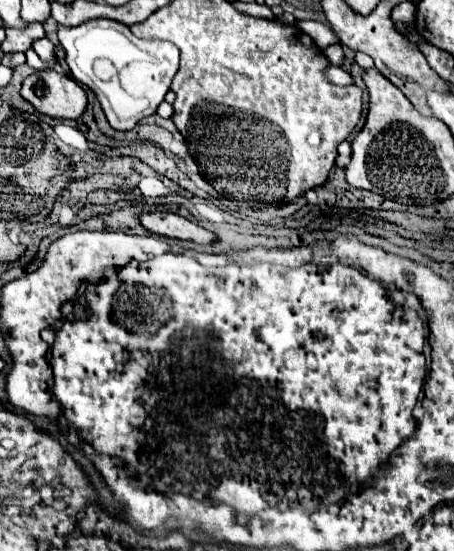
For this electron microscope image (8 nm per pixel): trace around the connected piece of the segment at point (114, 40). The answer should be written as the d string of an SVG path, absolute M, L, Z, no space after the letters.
M92 19L78 27L62 27L58 39L66 51L72 77L96 93L108 123L116 131L130 131L140 119L154 115L178 71L180 51L176 45L136 39L126 25L112 19Z

